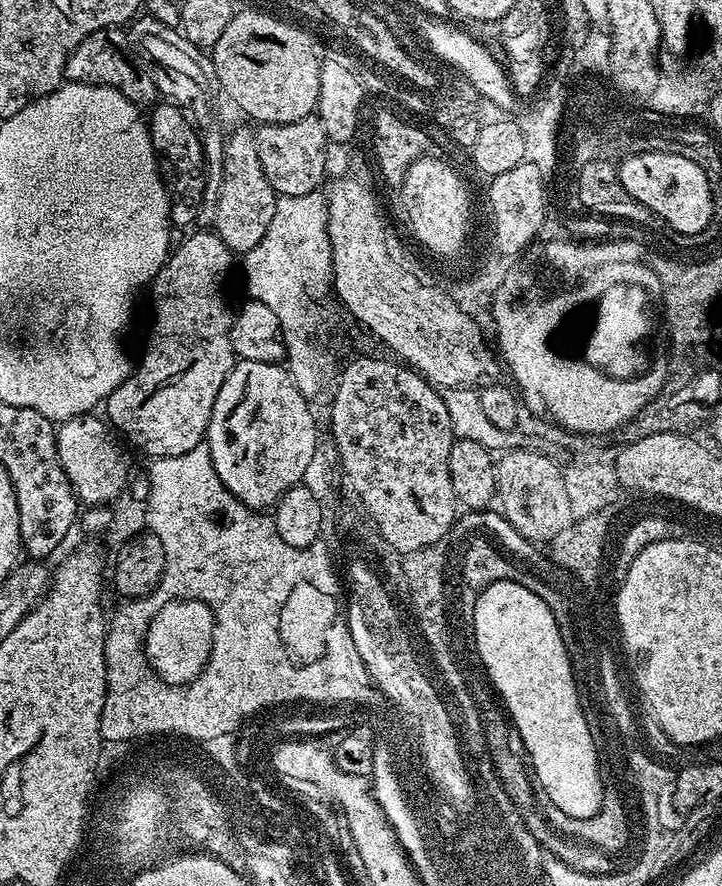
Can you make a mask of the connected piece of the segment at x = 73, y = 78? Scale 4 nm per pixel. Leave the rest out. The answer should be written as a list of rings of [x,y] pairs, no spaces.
[[[123,27],[94,30],[94,34],[82,38],[82,42],[78,42],[78,46],[70,54],[64,67],[64,79],[74,84],[97,84],[113,88],[123,94],[131,104],[144,110],[151,109],[158,100],[158,80],[153,69],[143,59],[140,61],[136,57],[135,51],[137,52],[137,49],[129,33]]]

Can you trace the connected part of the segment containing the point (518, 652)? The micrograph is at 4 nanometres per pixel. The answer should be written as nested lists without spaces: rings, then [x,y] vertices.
[[[509,580],[494,582],[494,586],[490,586],[485,592],[479,593],[477,598],[477,605],[474,606],[474,634],[476,635],[477,654],[480,657],[483,671],[506,709],[515,735],[520,735],[520,740],[524,743],[529,758],[532,759],[530,772],[536,776],[539,791],[547,796],[548,800],[554,803],[562,814],[569,816],[571,819],[590,819],[596,815],[596,800],[600,800],[600,788],[596,788],[596,760],[592,760],[592,740],[588,739],[588,728],[584,727],[586,719],[583,717],[580,708],[576,708],[576,697],[580,694],[576,689],[571,660],[568,657],[567,648],[563,644],[559,626],[556,624],[554,614],[551,613],[549,606],[537,594],[531,593],[530,590],[518,582],[510,582]]]

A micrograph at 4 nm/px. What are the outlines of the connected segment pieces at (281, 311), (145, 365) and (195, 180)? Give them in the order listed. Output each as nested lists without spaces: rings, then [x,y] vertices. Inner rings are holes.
[[[318,190],[308,195],[277,197],[266,234],[243,260],[247,295],[266,305],[279,321],[286,366],[299,392],[314,400],[335,385],[348,360],[362,350],[362,325],[342,308],[334,293],[327,197]]]
[[[196,230],[188,235],[192,234],[177,248],[175,245],[160,273],[152,281],[150,291],[156,317],[152,320],[152,333],[148,336],[144,357],[138,360],[126,382],[110,393],[106,401],[107,423],[121,437],[124,435],[138,451],[145,452],[148,458],[186,454],[186,450],[194,450],[194,446],[202,443],[214,410],[214,398],[218,398],[218,390],[222,390],[222,382],[226,382],[224,372],[230,374],[228,364],[234,367],[238,363],[235,352],[228,356],[234,316],[231,311],[228,313],[228,300],[224,297],[224,283],[230,280],[230,274],[224,268],[233,271],[234,253],[231,249],[224,252],[227,245],[220,248],[224,242],[219,236],[212,240],[215,231]]]
[[[157,103],[151,109],[150,119],[147,121],[148,132],[152,136],[152,149],[156,152],[156,166],[166,166],[168,174],[178,180],[178,190],[184,194],[184,200],[168,200],[170,209],[170,220],[173,225],[180,228],[191,229],[196,224],[196,219],[200,213],[200,207],[204,198],[192,200],[198,194],[198,188],[206,187],[206,178],[204,178],[204,144],[200,141],[198,133],[192,129],[190,121],[184,117],[185,109],[177,106],[175,103],[163,104]],[[180,107],[180,108],[175,108]],[[188,178],[188,184],[186,184]]]

